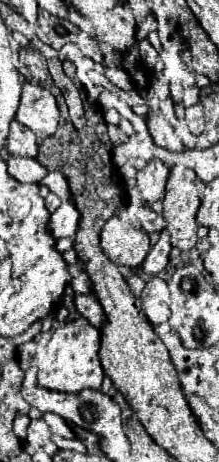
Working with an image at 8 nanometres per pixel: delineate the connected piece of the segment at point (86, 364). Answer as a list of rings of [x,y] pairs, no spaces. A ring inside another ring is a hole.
[[[76,319],[60,325],[50,339],[40,345],[34,365],[38,367],[38,385],[52,389],[52,391],[64,391],[64,393],[78,393],[82,389],[100,389],[104,373],[98,361],[98,339],[100,333],[96,327],[92,327],[86,319]]]

